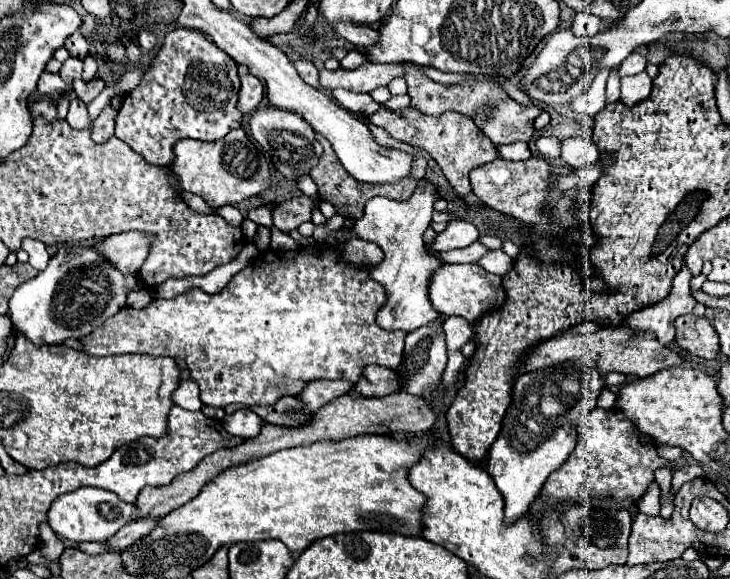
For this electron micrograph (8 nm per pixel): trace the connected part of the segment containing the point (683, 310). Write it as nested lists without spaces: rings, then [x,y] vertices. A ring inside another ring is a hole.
[[[682,268],[672,280],[670,294],[662,302],[630,314],[626,326],[632,332],[652,332],[660,344],[670,344],[674,340],[674,320],[682,314],[690,314],[696,304],[690,292],[690,278],[690,272]]]

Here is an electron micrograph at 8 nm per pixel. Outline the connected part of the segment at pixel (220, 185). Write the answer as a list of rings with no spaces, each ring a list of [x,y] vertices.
[[[242,128],[232,130],[226,138],[216,142],[180,140],[174,146],[174,154],[176,160],[170,170],[178,176],[180,188],[202,196],[210,208],[240,204],[244,198],[258,196],[270,186],[270,166],[264,154],[254,148]]]

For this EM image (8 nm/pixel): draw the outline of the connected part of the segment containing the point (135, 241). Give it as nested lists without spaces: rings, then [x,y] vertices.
[[[122,232],[104,238],[96,244],[96,250],[106,256],[122,272],[138,272],[148,258],[150,246],[154,242],[152,234],[146,232]]]

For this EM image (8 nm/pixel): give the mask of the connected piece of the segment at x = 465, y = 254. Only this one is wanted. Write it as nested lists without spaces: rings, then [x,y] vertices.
[[[474,242],[466,248],[460,248],[460,250],[448,250],[448,252],[436,252],[436,250],[428,250],[430,256],[436,256],[438,260],[442,262],[478,262],[484,254],[488,252],[486,246],[482,246],[480,242]]]

